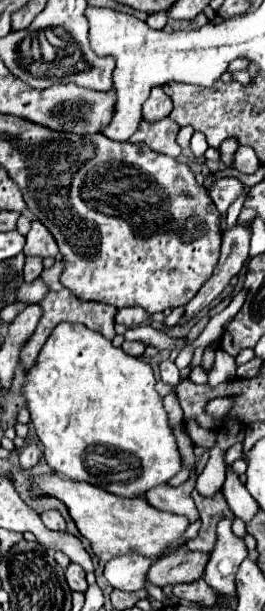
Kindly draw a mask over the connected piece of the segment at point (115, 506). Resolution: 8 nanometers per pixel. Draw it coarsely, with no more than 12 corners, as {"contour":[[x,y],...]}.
{"contour":[[58,474],[56,496],[102,562],[172,552],[190,524],[146,498],[118,498]]}

